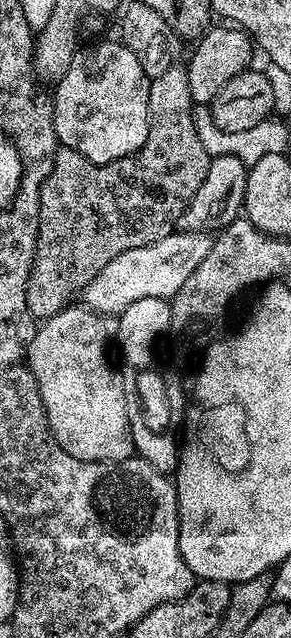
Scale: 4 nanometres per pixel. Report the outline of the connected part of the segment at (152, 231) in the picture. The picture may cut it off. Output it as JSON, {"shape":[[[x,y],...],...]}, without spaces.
{"shape":[[[172,65],[163,75],[149,83],[149,137],[131,155],[115,159],[106,165],[83,159],[79,151],[58,148],[51,171],[41,188],[39,203],[39,227],[37,250],[33,256],[31,275],[27,283],[27,307],[35,319],[54,317],[57,312],[74,300],[73,293],[80,294],[86,285],[123,251],[131,247],[147,247],[177,229],[179,215],[191,203],[195,191],[207,176],[211,153],[205,150],[205,141],[193,122],[195,106],[187,83],[185,69]]]}

